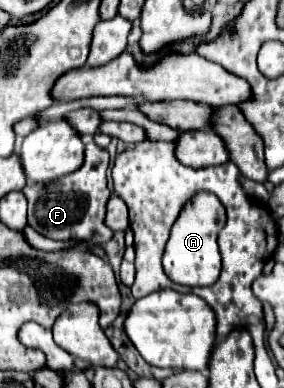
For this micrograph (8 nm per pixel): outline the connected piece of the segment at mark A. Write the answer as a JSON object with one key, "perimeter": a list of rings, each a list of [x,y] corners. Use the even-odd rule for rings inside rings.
{"perimeter":[[[200,192],[192,198],[180,212],[176,224],[172,226],[170,240],[164,250],[164,272],[172,282],[184,286],[210,286],[220,276],[220,252],[218,252],[218,232],[226,224],[226,210],[220,200],[208,192]]]}

